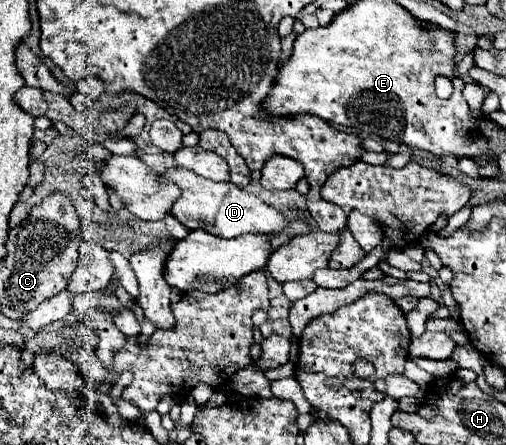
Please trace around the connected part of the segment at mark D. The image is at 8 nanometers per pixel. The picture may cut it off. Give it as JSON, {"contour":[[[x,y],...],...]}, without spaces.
{"contour":[[[175,167],[169,169],[165,181],[173,181],[181,187],[181,199],[173,205],[173,217],[181,221],[189,229],[203,229],[207,233],[219,235],[223,239],[233,239],[245,233],[261,233],[261,235],[277,235],[287,229],[287,219],[275,207],[263,203],[257,195],[245,193],[233,183],[217,183],[195,175],[193,171]]]}

